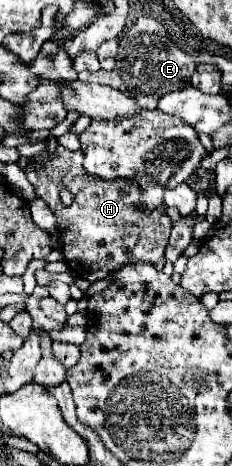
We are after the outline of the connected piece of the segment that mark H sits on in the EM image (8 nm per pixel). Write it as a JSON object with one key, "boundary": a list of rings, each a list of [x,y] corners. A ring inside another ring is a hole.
{"boundary":[[[58,146],[54,158],[46,160],[44,154],[38,154],[36,168],[26,172],[36,190],[36,196],[46,200],[56,214],[58,238],[62,238],[62,254],[68,268],[74,274],[88,278],[90,282],[140,260],[150,262],[162,270],[166,264],[164,250],[172,232],[172,222],[164,214],[164,206],[156,208],[156,212],[144,212],[140,208],[140,190],[136,184],[124,180],[104,182],[102,178],[96,178],[82,168],[82,158],[84,156],[80,150],[70,152]],[[64,186],[74,194],[72,206],[62,206],[60,202],[58,192]]]}

